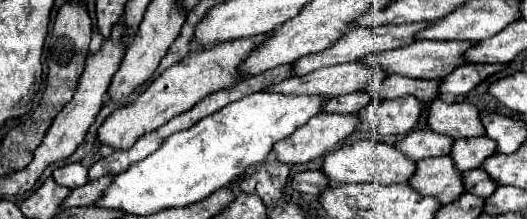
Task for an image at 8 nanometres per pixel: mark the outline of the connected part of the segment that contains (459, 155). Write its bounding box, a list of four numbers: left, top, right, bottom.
[452,136,496,170]

